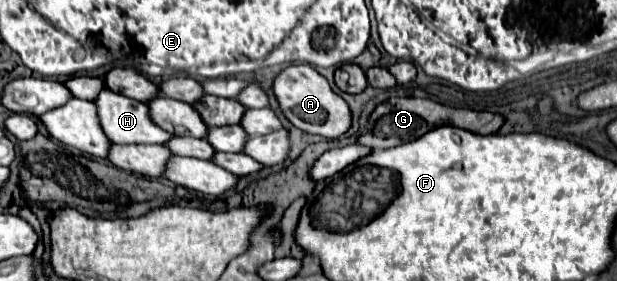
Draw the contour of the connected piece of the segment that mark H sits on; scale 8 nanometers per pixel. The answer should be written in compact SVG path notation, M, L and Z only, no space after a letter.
M102 89L96 97L100 127L110 143L158 143L170 141L170 133L152 123L146 103L128 99L110 89Z

